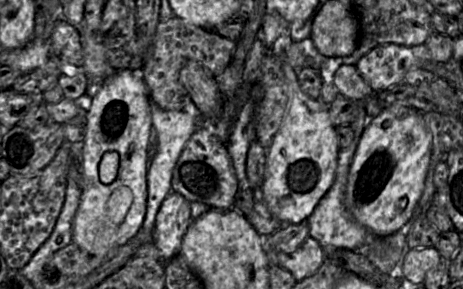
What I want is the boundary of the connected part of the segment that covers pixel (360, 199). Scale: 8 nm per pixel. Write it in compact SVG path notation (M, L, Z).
M391 104L371 118L352 159L345 204L375 236L396 233L413 217L432 160L432 135L423 114L408 104Z

